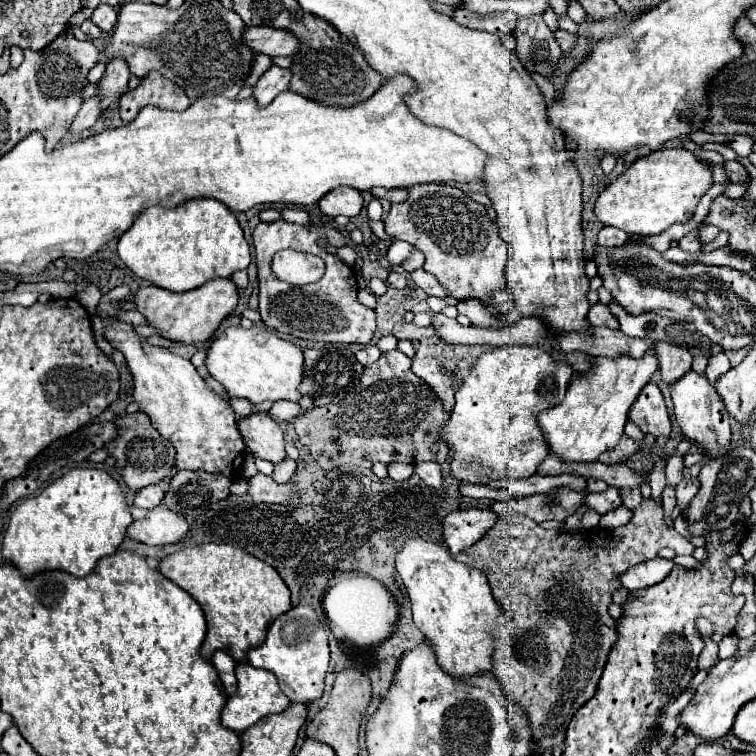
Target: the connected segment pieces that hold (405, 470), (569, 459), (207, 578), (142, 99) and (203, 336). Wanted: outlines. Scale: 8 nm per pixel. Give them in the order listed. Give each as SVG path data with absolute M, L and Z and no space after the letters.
M390 463L388 465L388 477L394 481L406 481L414 473L414 465L408 463Z
M644 355L642 359L596 357L594 371L590 371L590 375L576 375L564 401L538 415L538 425L544 433L548 451L564 463L594 463L598 461L600 453L614 449L624 435L624 425L628 421L632 403L642 387L652 379L656 369L656 355Z
M204 543L180 549L164 557L158 571L200 603L208 623L200 649L204 659L210 659L214 651L222 649L236 661L244 661L246 653L264 641L270 623L292 607L290 589L278 571L234 545Z
M152 71L140 81L136 89L120 97L118 107L120 107L122 121L124 123L134 121L140 109L144 109L146 105L154 105L170 111L186 111L192 105L192 101L186 97L182 87L174 85L170 79Z
M232 279L208 281L202 287L192 289L188 293L172 293L156 285L146 285L134 293L134 303L136 309L148 321L148 325L152 325L160 337L176 341L180 345L194 345L208 341L212 333L220 327L222 319L236 309L238 291Z

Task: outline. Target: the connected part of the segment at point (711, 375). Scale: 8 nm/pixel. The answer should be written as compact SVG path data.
M720 353L718 357L710 359L708 361L708 367L706 367L706 379L710 381L710 385L714 385L726 371L730 369L730 361L724 353Z

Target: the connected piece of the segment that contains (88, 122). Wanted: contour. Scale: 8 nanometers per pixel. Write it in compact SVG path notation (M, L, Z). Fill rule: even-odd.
M92 97L92 99L88 99L88 101L82 103L82 109L78 111L78 115L76 115L74 123L70 125L68 133L76 135L76 133L82 133L82 131L94 127L94 123L98 121L98 117L100 117L100 99Z

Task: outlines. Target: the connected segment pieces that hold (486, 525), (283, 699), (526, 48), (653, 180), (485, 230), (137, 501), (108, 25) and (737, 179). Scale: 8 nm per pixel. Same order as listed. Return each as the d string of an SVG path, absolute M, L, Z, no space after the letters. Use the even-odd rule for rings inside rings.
M466 509L454 511L444 519L444 543L450 553L456 555L466 547L480 541L496 523L496 513L492 509Z
M238 663L236 679L238 679L238 689L234 695L228 697L228 703L222 711L222 725L236 733L242 733L244 729L252 727L258 719L270 713L282 713L290 705L288 697L280 691L276 677L266 669L254 669L250 663Z
M542 17L520 19L514 37L514 55L522 61L526 73L540 73L548 79L556 77L562 61L562 49Z
M684 147L678 149L658 149L646 157L638 157L620 177L610 181L606 189L598 195L594 205L594 215L604 223L618 229L624 229L628 235L658 235L674 223L686 223L700 201L700 197L712 185L712 171L706 163L698 161L690 151Z
M414 185L404 203L394 203L384 219L384 231L392 239L408 241L426 255L424 271L434 275L450 297L478 299L484 305L490 295L506 287L504 267L510 259L508 243L498 235L498 225L486 217L484 205L450 185Z
M160 481L156 485L148 485L148 487L140 489L136 493L136 497L134 497L134 505L140 507L140 509L154 509L154 507L158 507L162 503L166 487L168 487L168 483Z
M98 5L92 13L92 23L98 25L102 31L112 31L114 29L114 23L116 23L116 11L110 7L110 5Z
M724 161L724 169L726 169L726 175L728 175L728 179L732 183L746 183L746 181L750 181L748 171L738 161Z

